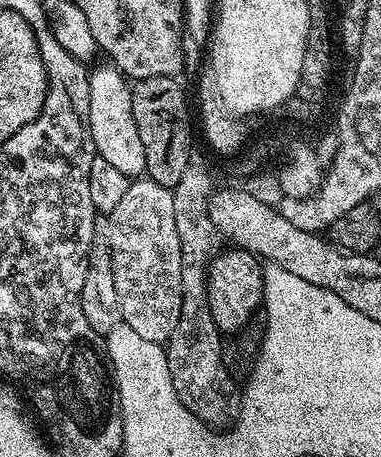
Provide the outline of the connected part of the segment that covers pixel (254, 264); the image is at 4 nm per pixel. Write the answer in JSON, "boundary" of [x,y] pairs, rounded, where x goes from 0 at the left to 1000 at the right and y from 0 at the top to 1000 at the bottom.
{"boundary":[[[633,545],[575,547],[551,569],[541,586],[541,630],[546,632],[546,676],[556,685],[556,702],[567,702],[575,726],[585,735],[622,735],[656,707],[667,687],[680,687],[690,670],[693,597],[690,578],[677,560]]]}

